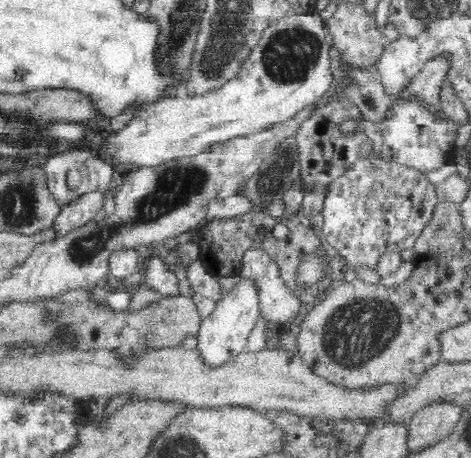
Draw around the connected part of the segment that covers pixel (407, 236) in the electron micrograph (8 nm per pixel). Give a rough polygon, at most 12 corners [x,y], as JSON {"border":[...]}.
{"border":[[371,150],[330,181],[318,232],[377,270],[412,248],[438,192]]}

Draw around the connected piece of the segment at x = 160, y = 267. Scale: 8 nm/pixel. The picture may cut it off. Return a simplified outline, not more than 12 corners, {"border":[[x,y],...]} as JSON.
{"border":[[154,254],[145,257],[143,286],[180,297],[178,278]]}

